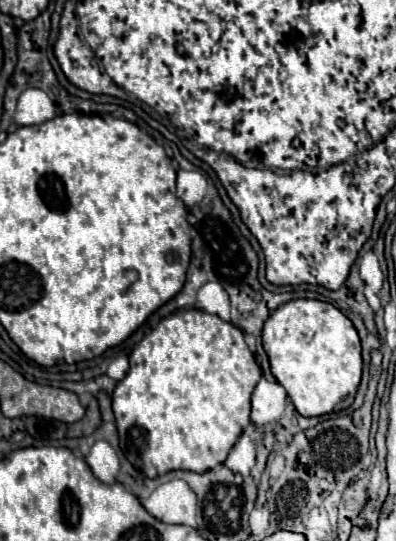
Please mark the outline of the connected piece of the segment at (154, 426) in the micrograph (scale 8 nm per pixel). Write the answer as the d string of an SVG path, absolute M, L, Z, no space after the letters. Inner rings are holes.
M186 308L186 310L170 314L148 336L144 336L144 340L132 350L132 354L130 354L130 370L128 370L126 378L116 384L114 394L112 394L112 410L114 410L116 428L118 428L118 436L120 436L120 448L122 448L124 456L128 458L128 462L138 472L142 472L148 478L164 476L164 474L168 474L172 470L206 472L210 468L216 468L218 464L222 464L226 460L230 448L234 446L234 442L242 434L242 428L250 422L250 394L252 394L252 390L254 390L258 380L260 380L260 366L256 364L254 354L250 352L248 344L244 342L244 334L238 328L234 328L230 322L224 322L218 316L208 314L204 310L198 310L198 308Z

